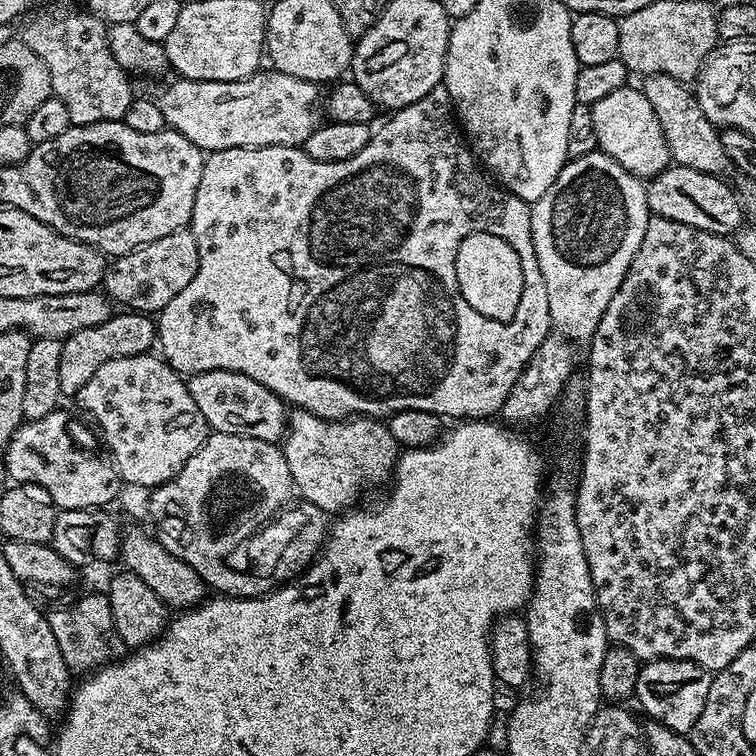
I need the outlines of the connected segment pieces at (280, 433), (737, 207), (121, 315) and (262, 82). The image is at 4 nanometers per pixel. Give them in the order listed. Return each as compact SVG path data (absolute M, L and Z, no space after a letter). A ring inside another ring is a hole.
M206 370L187 377L190 398L202 410L212 432L238 434L242 438L258 438L258 442L279 445L288 431L289 409L279 396L274 395L262 382L246 378L234 370Z
M673 163L647 181L649 213L698 230L716 232L719 236L735 234L740 231L746 217L735 187L724 179L723 175L715 172L690 170L690 166Z
M135 310L117 311L106 322L98 322L98 326L86 326L86 330L70 334L61 346L58 365L61 397L79 397L82 386L90 382L98 366L103 366L105 362L114 362L114 358L130 358L143 352L151 353L157 344L157 321L151 315Z
M261 70L254 73L250 78L242 78L238 82L210 82L209 80L185 80L183 78L176 78L173 81L173 84L161 96L158 96L158 103L164 115L164 123L171 131L181 132L187 140L194 142L194 146L198 146L201 152L205 154L230 150L231 148L265 148L266 146L295 148L304 145L306 138L310 138L310 134L314 134L316 127L322 123L321 85L312 84L309 80L303 80L302 78L294 78L290 74L282 74L275 70Z

